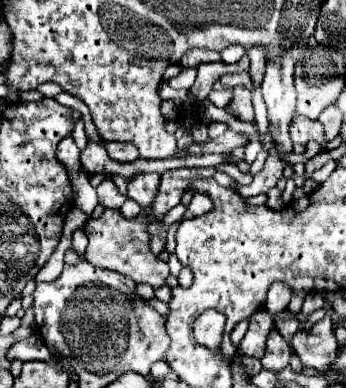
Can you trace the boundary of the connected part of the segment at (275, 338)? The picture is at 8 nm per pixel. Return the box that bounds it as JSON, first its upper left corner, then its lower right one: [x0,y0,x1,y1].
[261,330,291,372]

